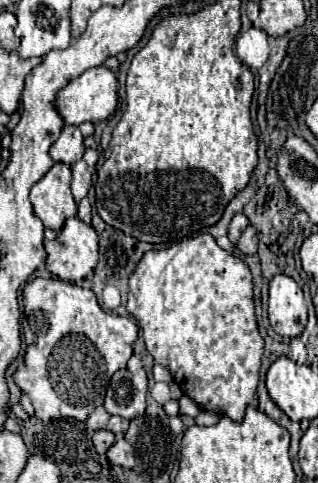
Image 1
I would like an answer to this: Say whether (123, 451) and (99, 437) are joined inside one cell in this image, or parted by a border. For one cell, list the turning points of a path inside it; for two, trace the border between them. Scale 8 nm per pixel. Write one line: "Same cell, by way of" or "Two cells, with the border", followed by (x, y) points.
Two cells, with the border (110, 462), (106, 453), (108, 452), (108, 449), (115, 443), (116, 437)

